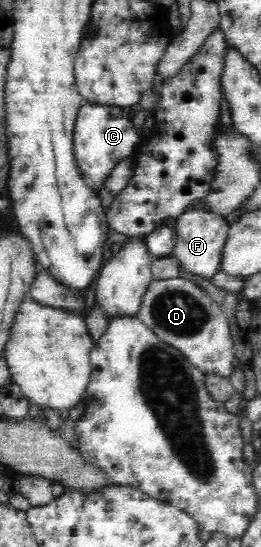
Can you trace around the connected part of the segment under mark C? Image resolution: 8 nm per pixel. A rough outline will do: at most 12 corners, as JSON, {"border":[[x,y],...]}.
{"border":[[89,103],[73,133],[98,191],[143,140],[120,108]]}

